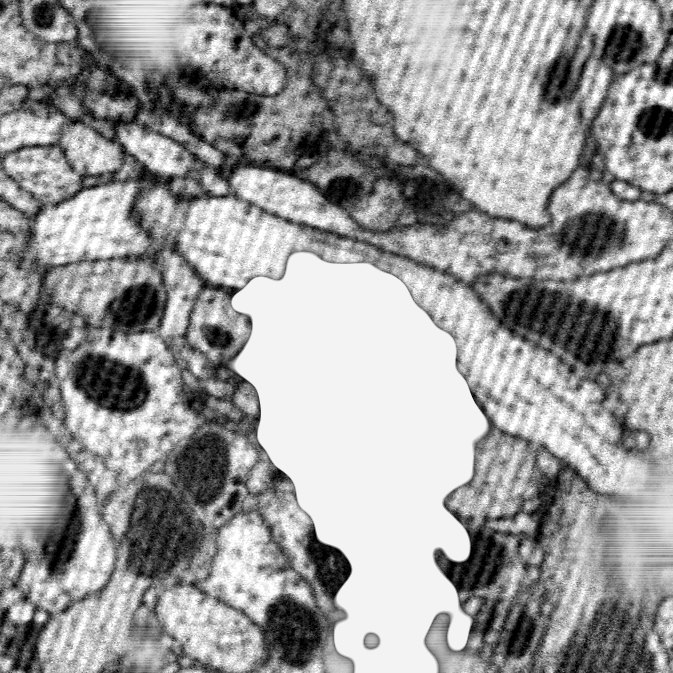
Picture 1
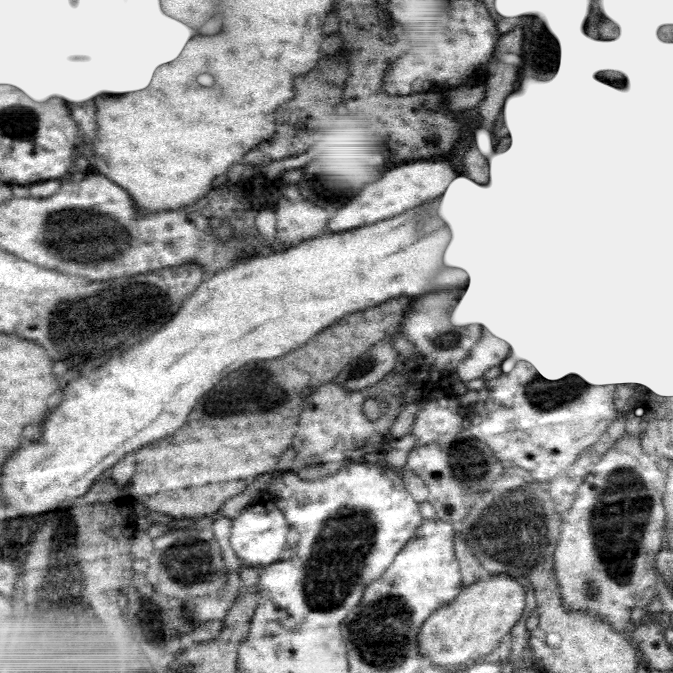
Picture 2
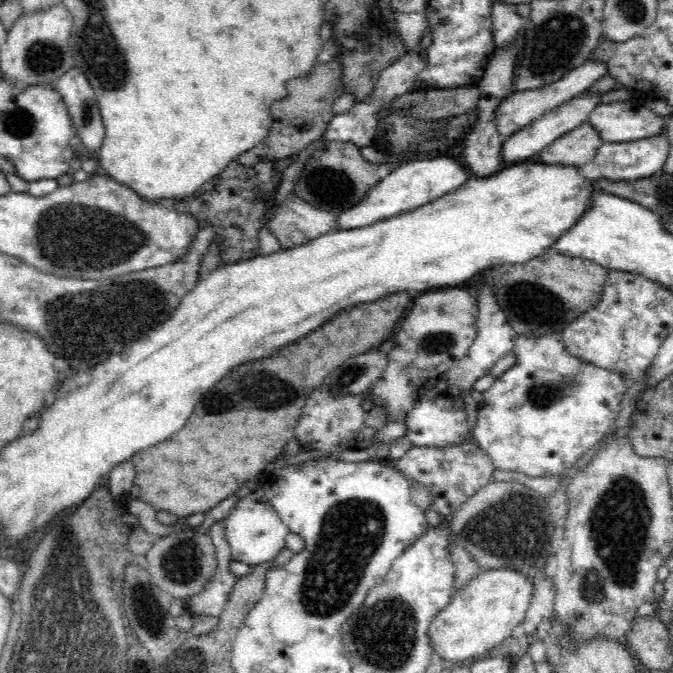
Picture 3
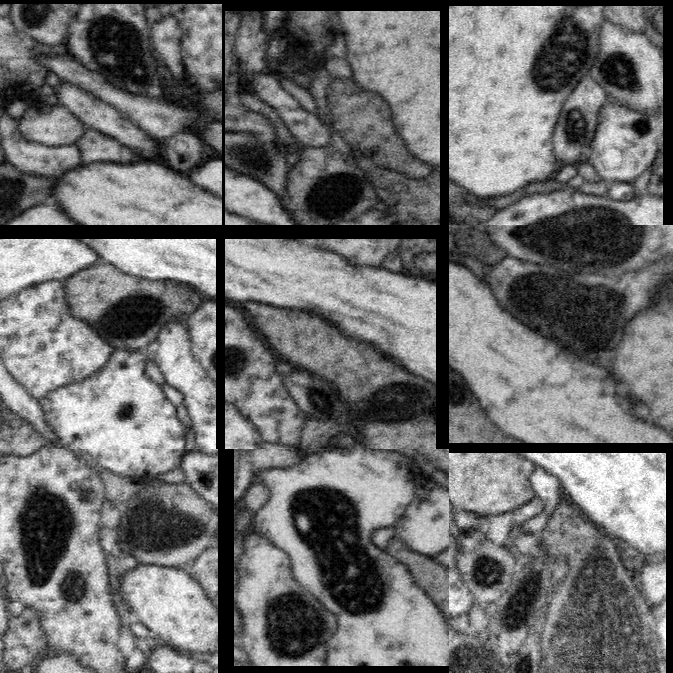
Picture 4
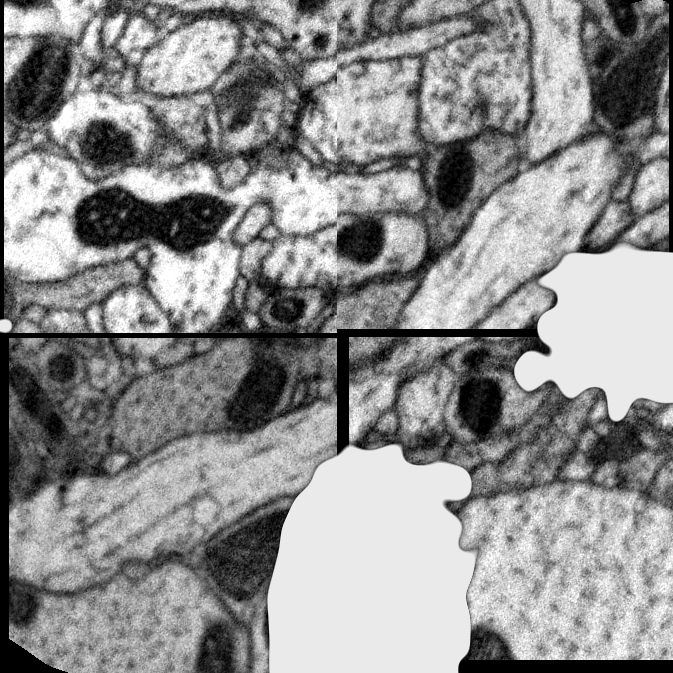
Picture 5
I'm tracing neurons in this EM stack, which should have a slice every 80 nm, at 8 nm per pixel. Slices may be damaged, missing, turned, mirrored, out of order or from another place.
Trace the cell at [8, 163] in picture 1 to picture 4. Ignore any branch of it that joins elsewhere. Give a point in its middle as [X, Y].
[34, 160]

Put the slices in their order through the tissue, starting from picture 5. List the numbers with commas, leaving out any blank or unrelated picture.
5, 4, 3, 2, 1

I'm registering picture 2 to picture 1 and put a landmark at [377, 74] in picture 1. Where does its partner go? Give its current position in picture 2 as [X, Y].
[295, 74]

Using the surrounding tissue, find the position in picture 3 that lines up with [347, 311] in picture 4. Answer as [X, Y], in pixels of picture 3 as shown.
[312, 297]

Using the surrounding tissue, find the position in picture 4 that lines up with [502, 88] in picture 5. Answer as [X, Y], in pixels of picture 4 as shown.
[35, 316]

